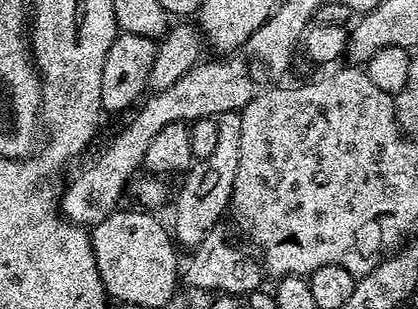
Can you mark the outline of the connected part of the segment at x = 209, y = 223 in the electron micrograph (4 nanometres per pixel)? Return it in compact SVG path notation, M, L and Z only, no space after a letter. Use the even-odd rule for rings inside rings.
M230 111L215 119L217 145L213 153L204 159L196 159L182 176L179 192L174 192L175 227L173 239L180 248L193 249L205 241L210 231L220 226L219 218L228 214L231 206L231 186L237 177L237 156L241 154L241 117L238 111Z

